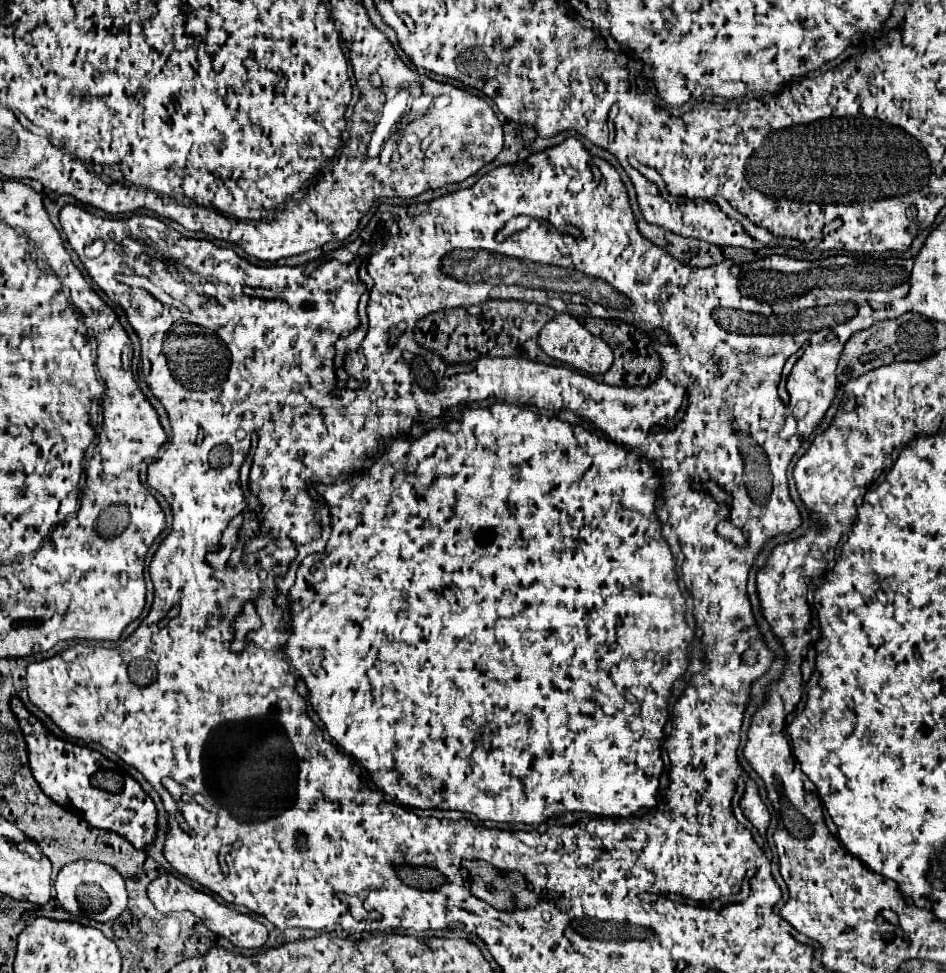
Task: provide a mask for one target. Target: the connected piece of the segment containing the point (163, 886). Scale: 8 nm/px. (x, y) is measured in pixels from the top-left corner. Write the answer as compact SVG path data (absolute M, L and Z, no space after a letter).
M163 873L155 881L151 881L151 885L147 887L147 895L149 895L151 903L157 907L157 911L161 911L163 915L175 913L175 911L191 911L197 917L201 917L211 931L229 939L239 949L259 949L267 941L267 929L261 923L257 923L255 919L251 919L247 913L239 913L227 905L217 903L211 895L193 889L191 885L183 883L179 877L171 875L171 873Z

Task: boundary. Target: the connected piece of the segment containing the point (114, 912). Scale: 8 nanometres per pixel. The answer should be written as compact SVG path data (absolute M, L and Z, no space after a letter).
M73 861L61 867L55 879L55 891L57 899L69 913L81 915L83 907L85 915L95 921L109 921L113 917L119 917L127 907L127 889L123 877L115 867L99 861Z

